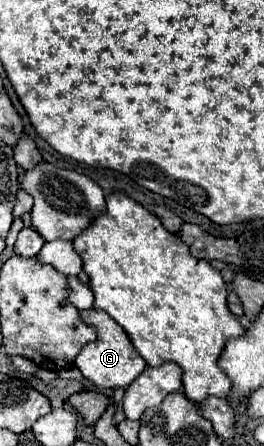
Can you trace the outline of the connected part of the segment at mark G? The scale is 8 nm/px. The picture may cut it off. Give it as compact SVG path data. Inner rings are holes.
M96 309L80 311L80 319L84 323L88 323L92 329L96 329L96 341L86 343L76 357L76 367L82 371L84 379L94 383L98 389L128 387L144 371L146 361L136 353L128 335L124 333L124 329L112 317L108 317L104 311L96 311Z

